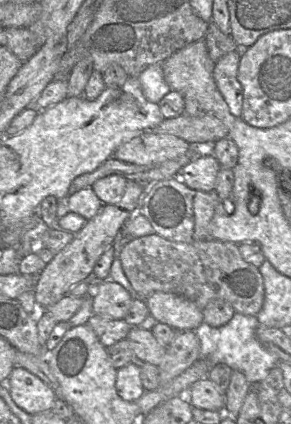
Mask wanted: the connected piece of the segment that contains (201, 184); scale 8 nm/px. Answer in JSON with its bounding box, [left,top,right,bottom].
[176,154,220,192]

